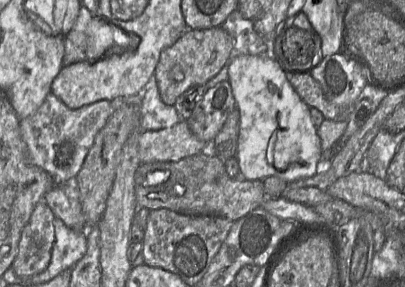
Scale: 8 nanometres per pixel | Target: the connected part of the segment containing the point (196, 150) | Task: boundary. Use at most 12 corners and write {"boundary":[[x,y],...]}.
{"boundary":[[186,121],[141,131],[141,163],[179,161],[204,152]]}

